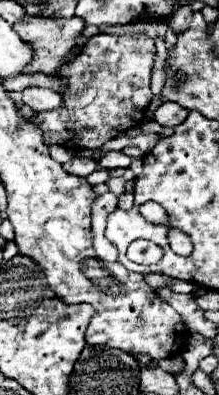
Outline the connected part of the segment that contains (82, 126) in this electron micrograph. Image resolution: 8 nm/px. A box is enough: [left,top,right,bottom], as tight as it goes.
[31,32,155,150]

